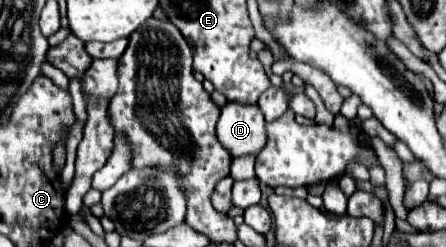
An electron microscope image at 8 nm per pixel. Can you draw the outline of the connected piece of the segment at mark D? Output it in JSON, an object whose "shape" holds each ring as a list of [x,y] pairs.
{"shape":[[[228,101],[222,107],[216,135],[232,157],[258,155],[266,143],[264,115],[260,107]]]}

